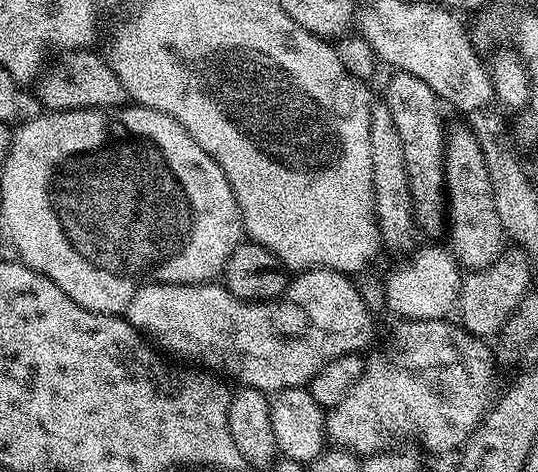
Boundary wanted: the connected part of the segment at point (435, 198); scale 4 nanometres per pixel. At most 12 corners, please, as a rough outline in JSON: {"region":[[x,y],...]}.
{"region":[[396,71],[402,136],[417,228],[445,234],[446,127],[434,90]]}

